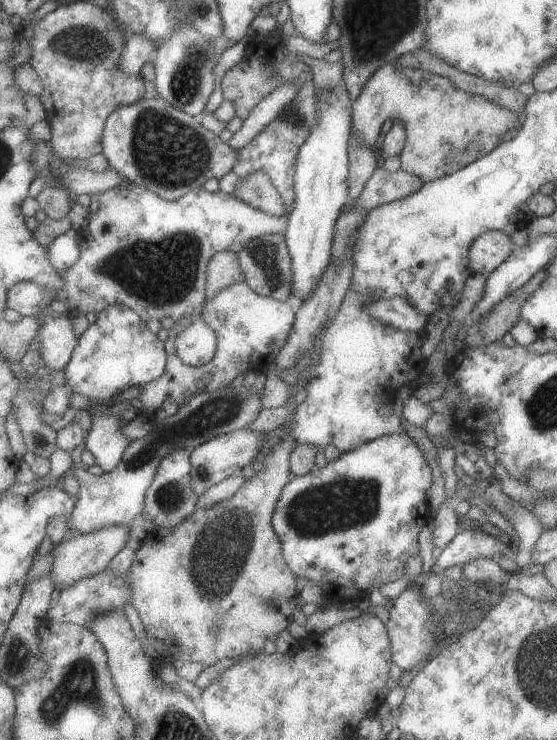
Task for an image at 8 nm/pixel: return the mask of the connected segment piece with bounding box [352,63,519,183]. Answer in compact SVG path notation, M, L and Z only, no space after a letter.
M395 63L375 72L359 100L352 101L352 109L352 132L365 136L367 146L377 142L381 126L387 120L403 122L407 140L400 169L419 176L425 183L453 174L491 154L502 142L504 132L519 125L515 112L461 90L447 76L425 72L423 68L403 68Z

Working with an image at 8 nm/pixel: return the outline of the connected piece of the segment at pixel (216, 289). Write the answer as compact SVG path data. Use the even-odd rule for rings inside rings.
M220 251L208 266L208 300L212 300L220 291L240 281L245 281L245 278L238 254L234 251Z

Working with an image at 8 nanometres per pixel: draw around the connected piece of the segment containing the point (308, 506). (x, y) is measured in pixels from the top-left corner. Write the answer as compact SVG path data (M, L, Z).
M406 433L382 436L373 440L373 442L367 442L356 450L343 453L339 459L328 461L325 466L317 467L310 474L294 477L283 490L282 498L279 500L272 520L274 529L277 531L279 538L282 539L282 549L287 564L289 564L291 570L294 570L295 576L298 578L307 578L311 582L317 582L319 586L324 588L325 594L332 601L339 594L341 594L343 600L362 599L371 588L380 587L387 582L403 578L407 572L405 566L407 566L409 558L413 558L421 550L419 548L421 546L419 544L419 534L421 534L423 526L426 526L432 520L432 516L429 514L430 500L427 499L427 492L429 492L431 484L433 484L433 470L425 460L423 452L419 450L417 442Z

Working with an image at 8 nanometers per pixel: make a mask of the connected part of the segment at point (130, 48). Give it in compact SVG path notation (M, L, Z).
M132 32L128 35L127 48L121 56L119 68L123 70L123 74L129 76L140 74L145 63L155 58L157 50L157 44L151 38Z

